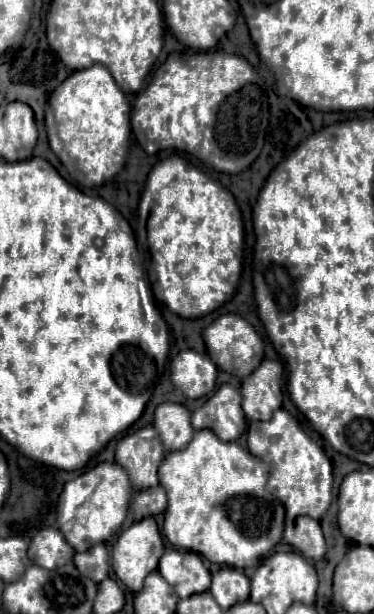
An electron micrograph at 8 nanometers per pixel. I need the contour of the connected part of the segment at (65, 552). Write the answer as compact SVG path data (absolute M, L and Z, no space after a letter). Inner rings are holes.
M57 527L41 529L33 537L31 547L29 547L29 559L43 569L61 567L69 563L73 555L75 555L73 547L69 547L69 543L65 541L63 533Z

